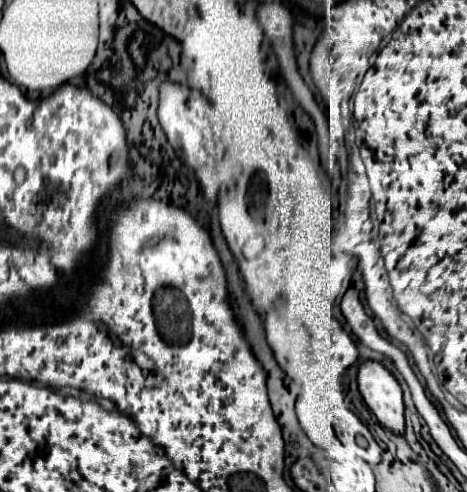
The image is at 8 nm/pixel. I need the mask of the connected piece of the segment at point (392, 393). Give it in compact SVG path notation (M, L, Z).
M365 361L359 367L359 393L377 421L395 435L405 435L403 393L395 377L375 361Z

